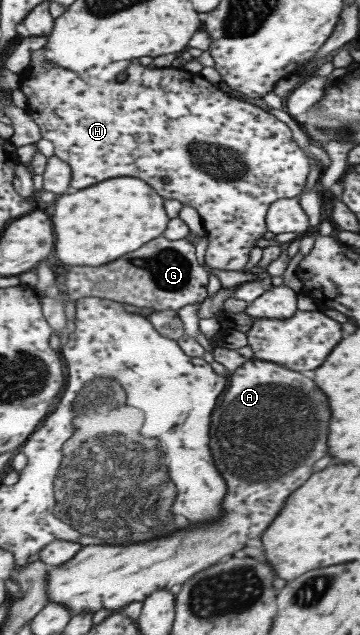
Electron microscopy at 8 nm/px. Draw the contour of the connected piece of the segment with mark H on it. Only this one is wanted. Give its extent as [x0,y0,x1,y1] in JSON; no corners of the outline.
[20,47,310,270]

